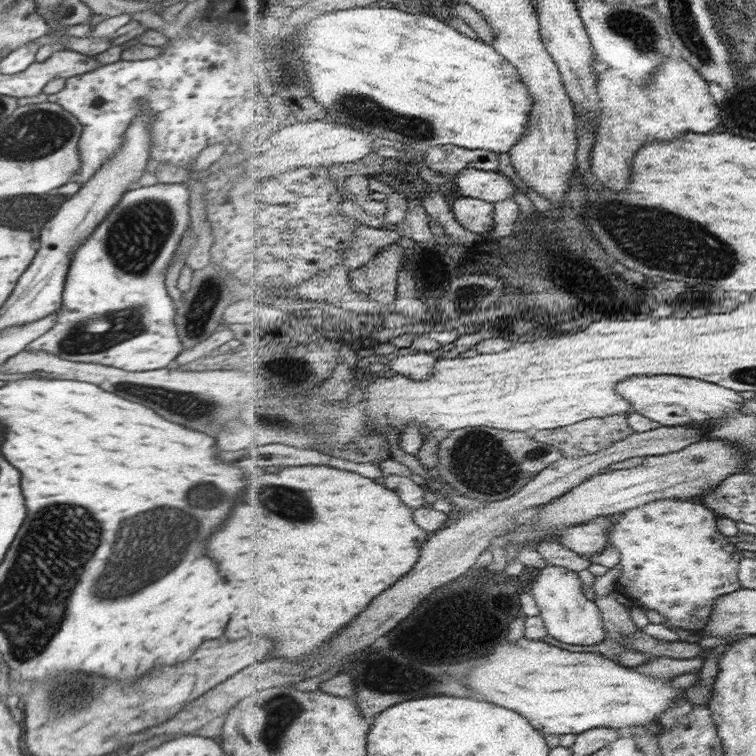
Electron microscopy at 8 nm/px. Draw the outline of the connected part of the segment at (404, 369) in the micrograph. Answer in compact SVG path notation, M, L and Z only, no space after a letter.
M408 350L389 360L393 370L414 380L428 380L433 377L439 358L433 353Z

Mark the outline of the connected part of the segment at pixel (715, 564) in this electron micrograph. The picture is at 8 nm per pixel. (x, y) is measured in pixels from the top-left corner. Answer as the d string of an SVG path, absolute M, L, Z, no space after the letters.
M664 498L650 504L645 504L640 508L633 508L631 511L619 515L617 525L611 531L611 545L615 546L621 553L621 564L623 565L622 576L619 582L624 585L631 600L636 605L647 607L652 610L658 611L666 618L666 626L674 626L681 629L688 630L703 630L707 626L708 620L711 620L712 608L715 608L714 602L716 598L720 600L724 595L730 595L731 592L738 591L742 586L739 580L739 564L743 560L742 550L738 550L734 543L728 541L728 537L720 534L718 526L716 526L718 514L715 513L710 507L706 507L694 502L686 501L686 499Z

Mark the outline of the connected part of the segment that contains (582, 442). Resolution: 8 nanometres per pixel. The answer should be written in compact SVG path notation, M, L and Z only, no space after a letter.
M628 415L589 418L570 426L539 430L534 436L540 442L557 446L566 457L588 456L610 448L636 433L636 429L628 422Z

